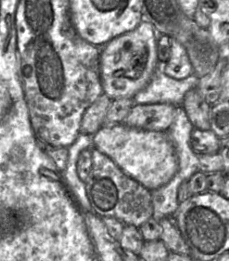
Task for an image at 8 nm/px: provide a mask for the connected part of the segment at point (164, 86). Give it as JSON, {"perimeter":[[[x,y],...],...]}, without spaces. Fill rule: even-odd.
{"perimeter":[[[159,64],[148,85],[135,94],[134,104],[169,103],[174,106],[182,105],[185,94],[197,89],[199,78],[192,74],[185,79],[173,79],[162,71],[163,64]]]}

